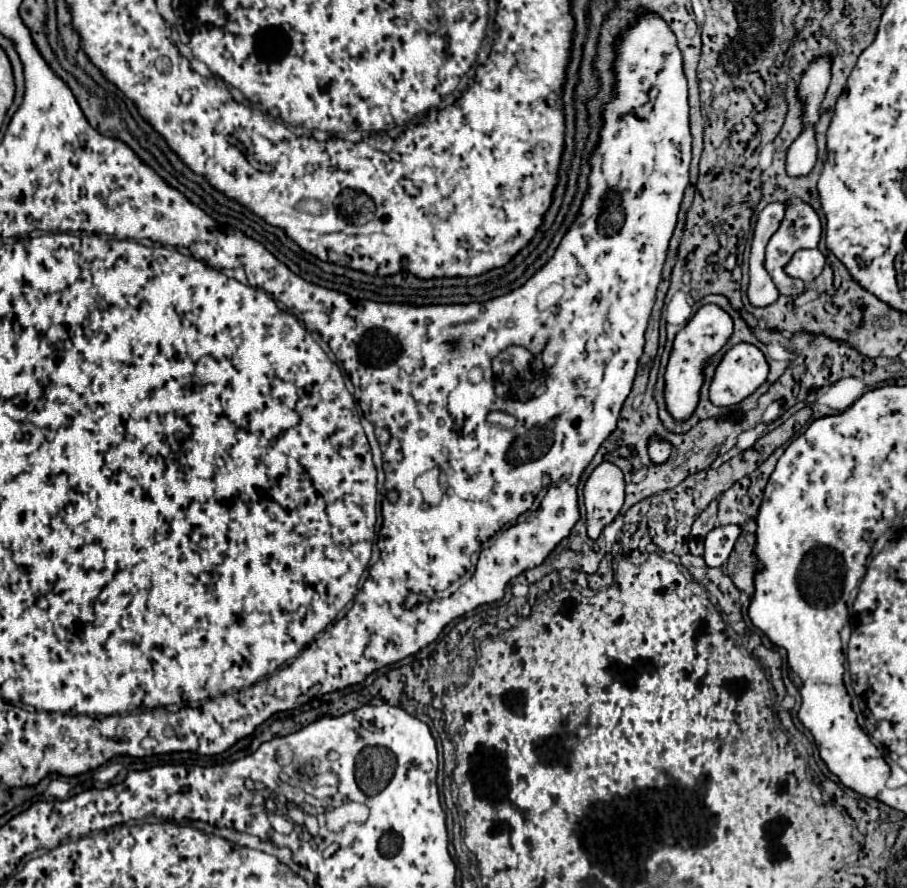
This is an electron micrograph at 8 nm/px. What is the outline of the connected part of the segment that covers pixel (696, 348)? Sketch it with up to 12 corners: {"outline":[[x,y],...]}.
{"outline":[[702,306],[678,332],[666,368],[668,410],[698,404],[704,366],[732,334],[732,318]]}

